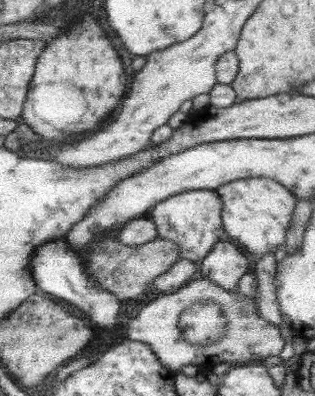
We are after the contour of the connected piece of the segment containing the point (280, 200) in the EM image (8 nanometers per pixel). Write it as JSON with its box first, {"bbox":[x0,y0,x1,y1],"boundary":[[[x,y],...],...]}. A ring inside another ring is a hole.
{"bbox":[215,177,297,259],"boundary":[[[264,177],[232,180],[216,188],[215,192],[222,202],[222,229],[229,236],[229,242],[243,246],[249,256],[257,259],[268,252],[274,253],[285,240],[297,198],[276,180]]]}

